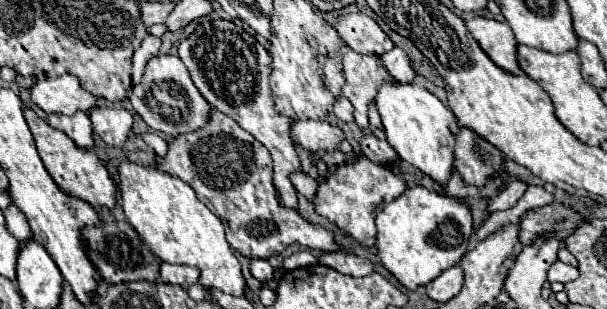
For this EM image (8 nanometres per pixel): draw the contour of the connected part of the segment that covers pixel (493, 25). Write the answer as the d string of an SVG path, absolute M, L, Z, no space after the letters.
M475 16L467 20L467 30L479 42L483 52L503 70L511 74L523 74L517 66L517 40L505 22L493 18Z

